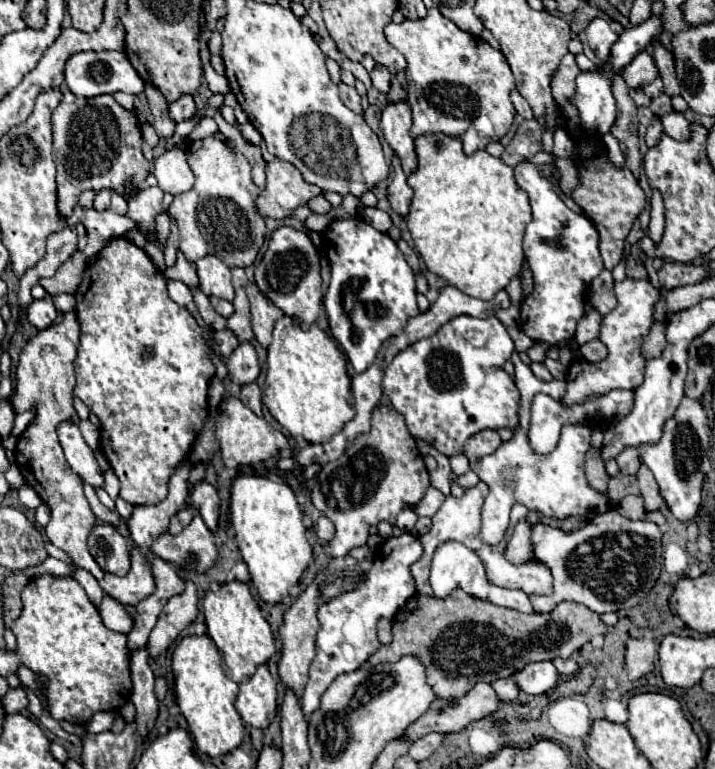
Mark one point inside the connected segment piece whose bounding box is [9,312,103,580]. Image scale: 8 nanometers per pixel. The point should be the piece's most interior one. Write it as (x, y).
(44, 380)

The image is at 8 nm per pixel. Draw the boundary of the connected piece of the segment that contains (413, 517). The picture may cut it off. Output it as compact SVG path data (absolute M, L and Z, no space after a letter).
M405 508L399 516L397 516L397 526L403 530L403 532L409 532L417 522L417 514L411 510L411 508Z

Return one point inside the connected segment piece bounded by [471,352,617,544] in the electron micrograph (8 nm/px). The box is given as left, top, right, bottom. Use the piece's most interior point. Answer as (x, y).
(555, 485)

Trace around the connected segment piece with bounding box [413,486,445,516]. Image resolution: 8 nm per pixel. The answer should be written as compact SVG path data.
M430 486L427 494L421 498L419 506L415 506L413 510L415 510L419 516L433 516L433 514L441 508L443 500L445 500L445 496L443 496L437 488Z

